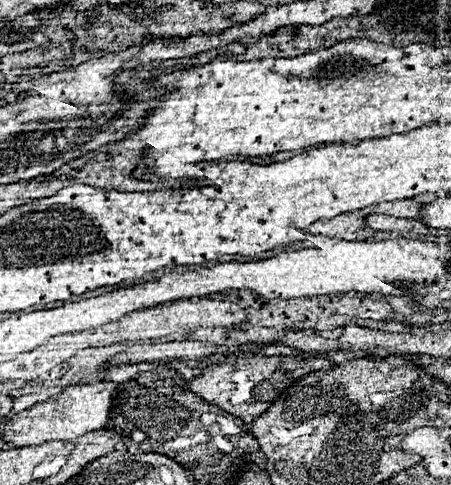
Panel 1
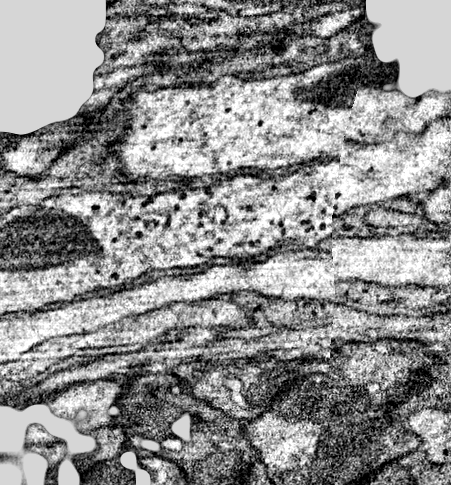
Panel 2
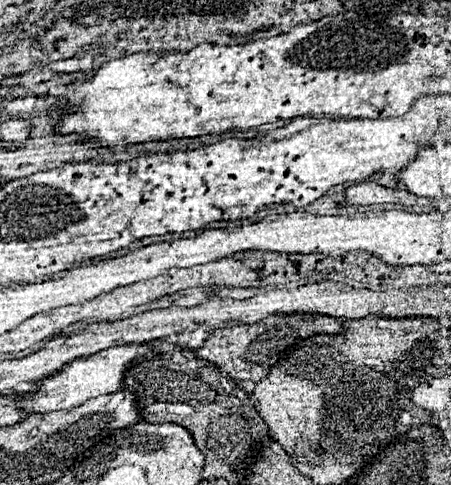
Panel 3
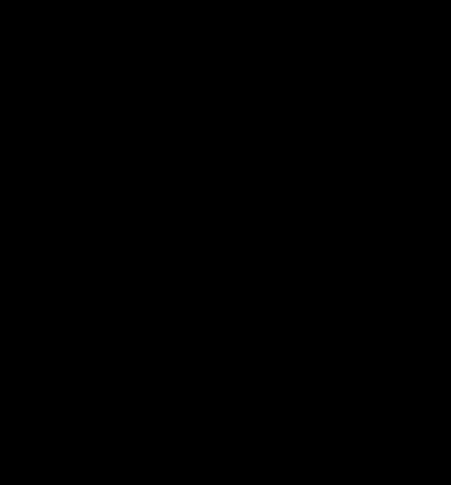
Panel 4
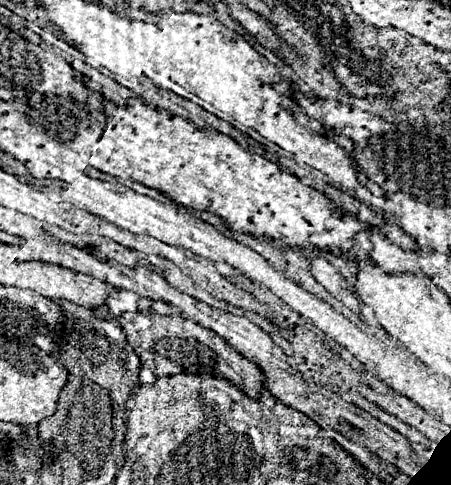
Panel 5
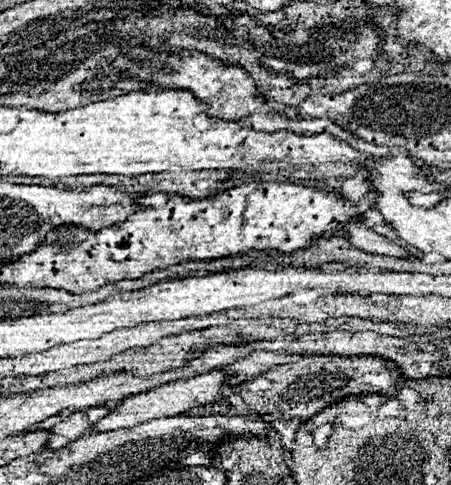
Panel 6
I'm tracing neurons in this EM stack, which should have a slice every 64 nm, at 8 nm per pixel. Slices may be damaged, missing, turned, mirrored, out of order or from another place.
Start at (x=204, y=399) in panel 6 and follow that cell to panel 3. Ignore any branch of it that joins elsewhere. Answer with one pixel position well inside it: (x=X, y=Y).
(x=98, y=375)

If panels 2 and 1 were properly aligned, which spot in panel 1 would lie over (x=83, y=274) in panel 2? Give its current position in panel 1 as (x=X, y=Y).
(x=92, y=270)

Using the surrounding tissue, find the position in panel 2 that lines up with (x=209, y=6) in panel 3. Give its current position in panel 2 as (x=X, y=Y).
(x=228, y=42)

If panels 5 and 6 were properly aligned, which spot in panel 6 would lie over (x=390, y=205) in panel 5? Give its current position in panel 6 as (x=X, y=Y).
(x=397, y=155)

